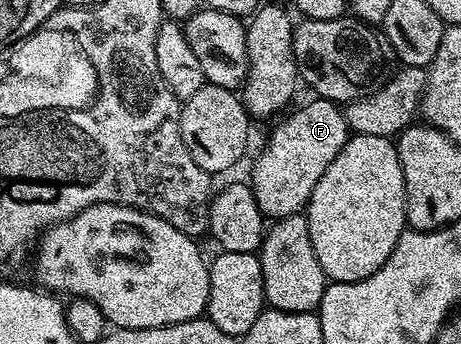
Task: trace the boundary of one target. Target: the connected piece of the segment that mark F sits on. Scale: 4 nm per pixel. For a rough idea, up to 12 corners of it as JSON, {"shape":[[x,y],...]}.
{"shape":[[313,98],[273,129],[250,186],[275,221],[307,208],[350,137]]}

